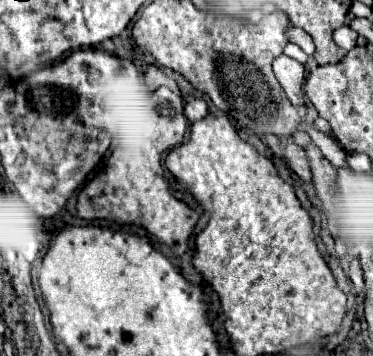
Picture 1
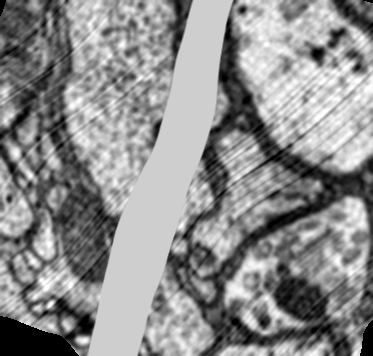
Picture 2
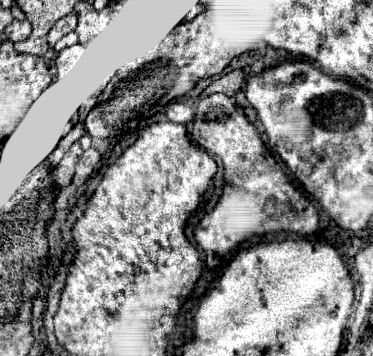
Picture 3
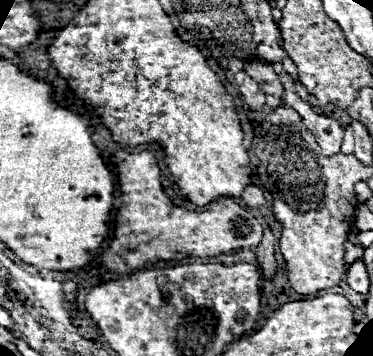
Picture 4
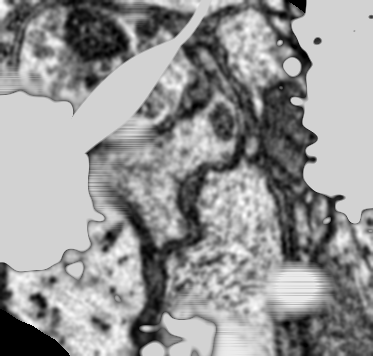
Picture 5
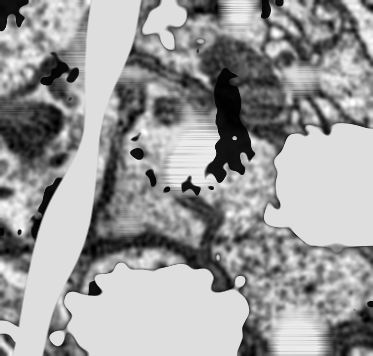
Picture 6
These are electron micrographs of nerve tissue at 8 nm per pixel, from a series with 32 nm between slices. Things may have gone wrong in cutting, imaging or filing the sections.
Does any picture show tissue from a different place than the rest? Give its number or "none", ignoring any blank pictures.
none

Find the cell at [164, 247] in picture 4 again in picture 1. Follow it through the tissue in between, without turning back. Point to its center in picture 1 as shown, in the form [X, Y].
[132, 189]

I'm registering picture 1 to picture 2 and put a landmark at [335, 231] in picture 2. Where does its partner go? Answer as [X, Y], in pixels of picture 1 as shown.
[47, 175]

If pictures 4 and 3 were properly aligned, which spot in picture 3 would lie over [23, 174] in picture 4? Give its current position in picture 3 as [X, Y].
[273, 339]

